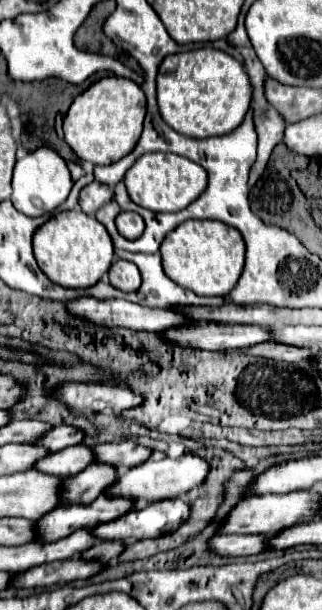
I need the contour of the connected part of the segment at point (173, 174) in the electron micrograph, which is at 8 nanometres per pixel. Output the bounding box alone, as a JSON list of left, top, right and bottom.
[125,153,207,211]

